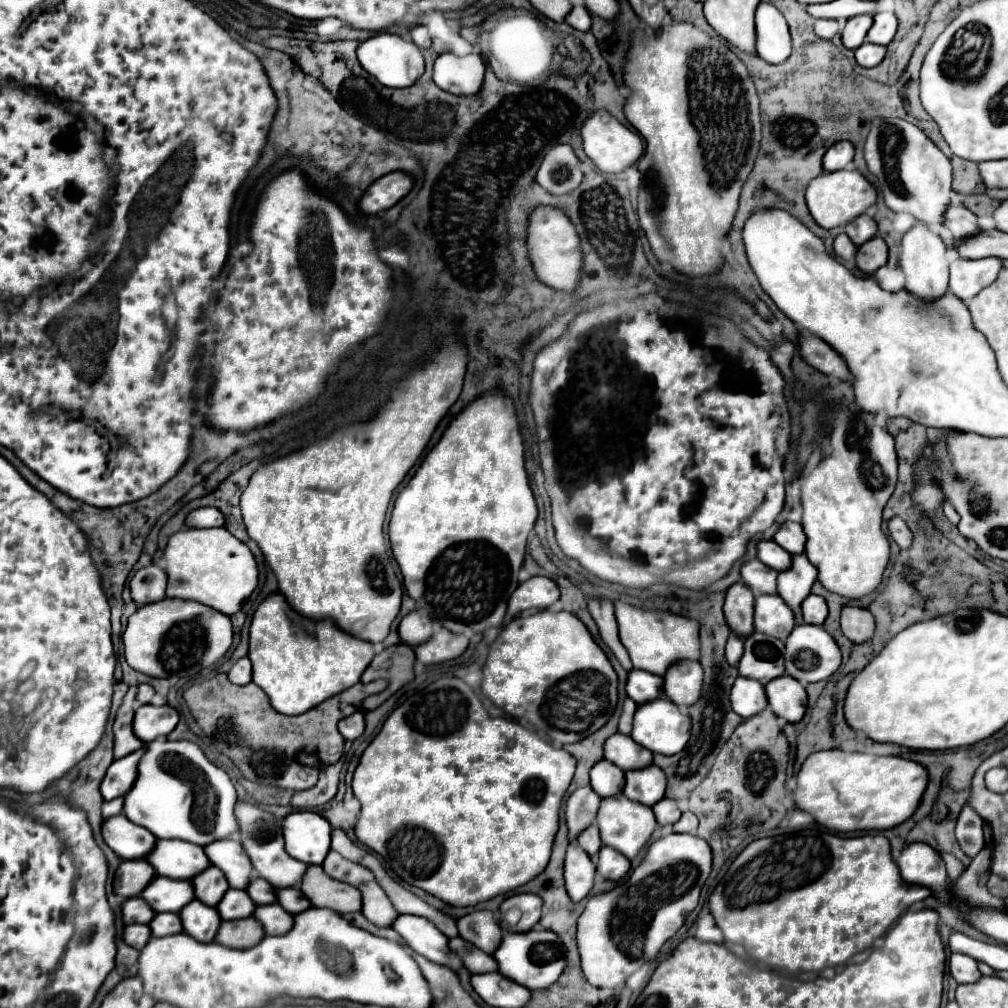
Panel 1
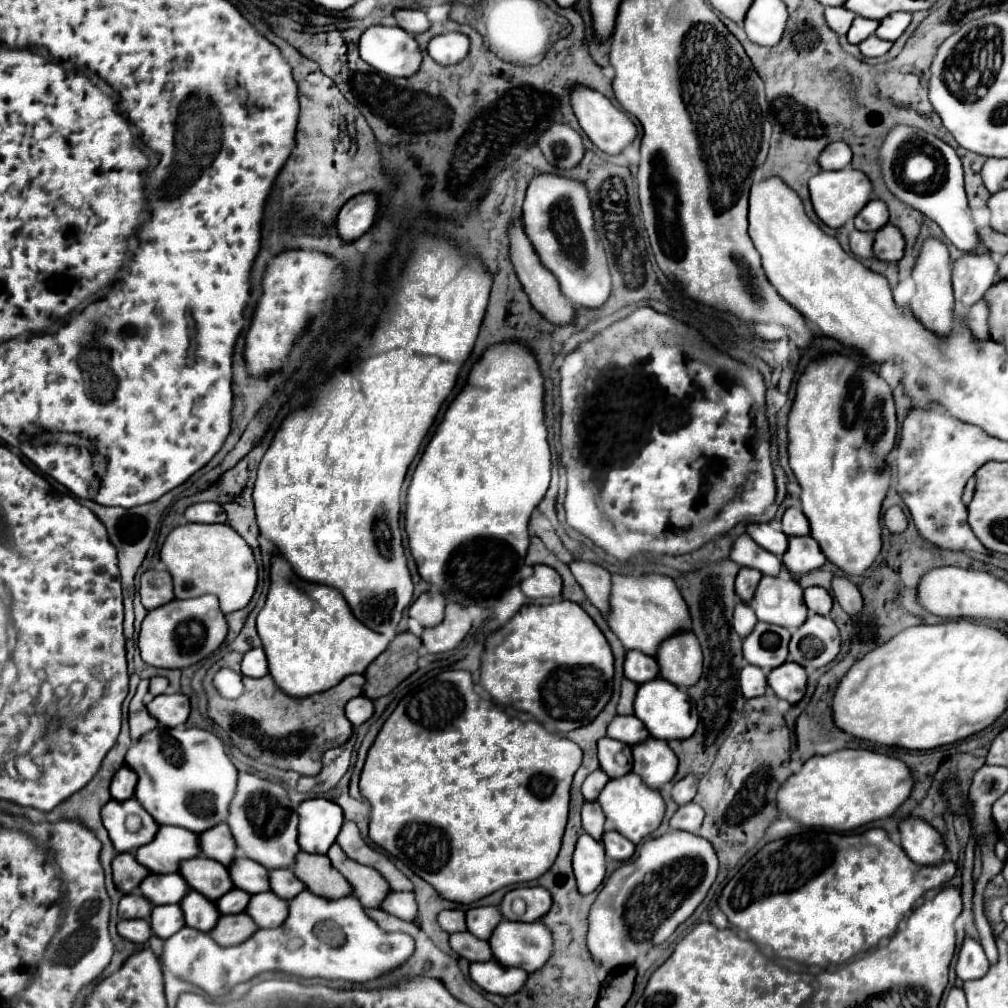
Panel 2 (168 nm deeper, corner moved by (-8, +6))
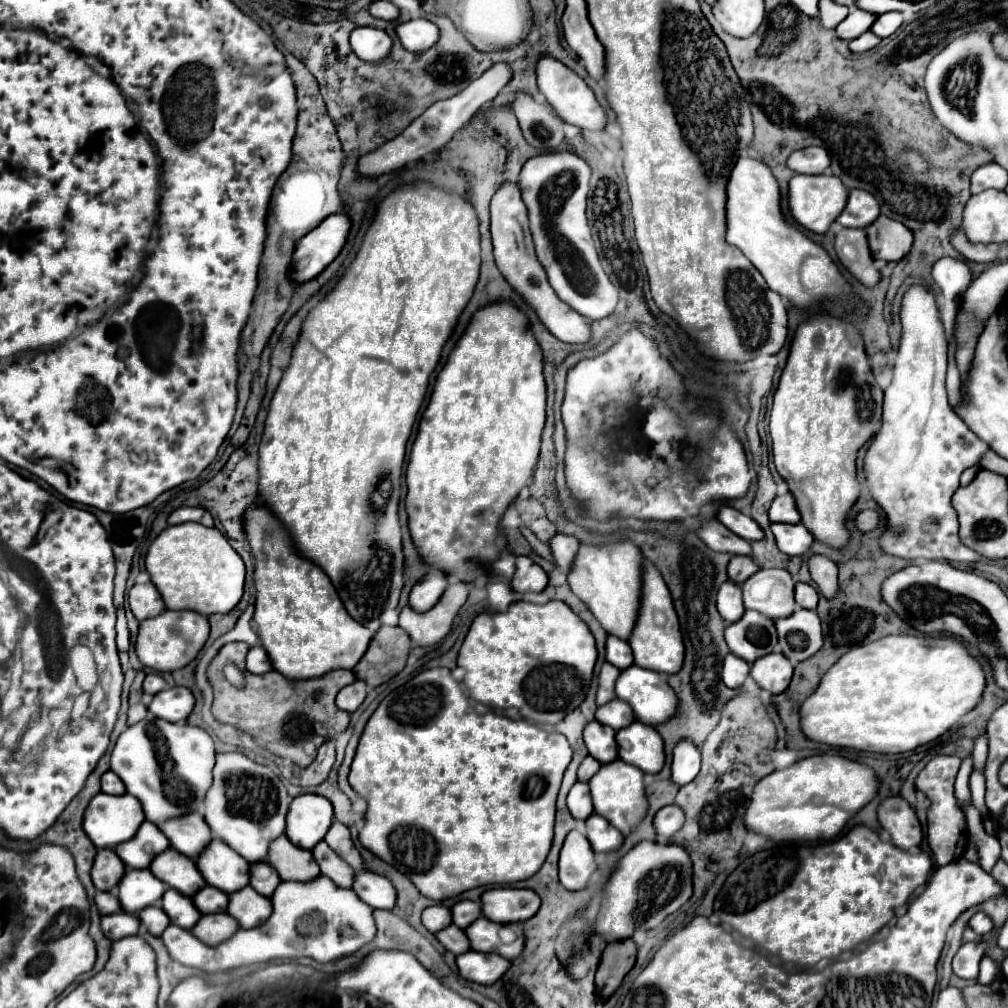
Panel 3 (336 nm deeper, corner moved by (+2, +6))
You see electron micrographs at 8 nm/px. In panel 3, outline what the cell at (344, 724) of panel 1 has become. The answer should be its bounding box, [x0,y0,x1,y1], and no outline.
[337,679,367,713]

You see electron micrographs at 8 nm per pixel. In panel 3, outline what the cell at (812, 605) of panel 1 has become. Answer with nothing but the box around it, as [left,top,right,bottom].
[795,583,817,609]

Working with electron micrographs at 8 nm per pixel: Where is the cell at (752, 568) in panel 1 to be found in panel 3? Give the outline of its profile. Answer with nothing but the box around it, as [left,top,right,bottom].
[697,519,751,555]

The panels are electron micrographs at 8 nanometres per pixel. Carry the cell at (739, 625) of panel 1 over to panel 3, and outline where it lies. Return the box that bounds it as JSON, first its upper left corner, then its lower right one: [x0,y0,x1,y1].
[727,555,759,583]

